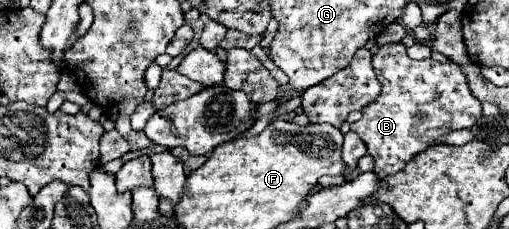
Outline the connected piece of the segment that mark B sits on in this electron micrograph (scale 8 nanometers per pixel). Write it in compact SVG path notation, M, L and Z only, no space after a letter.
M400 42L382 46L378 50L378 54L372 58L372 64L374 64L374 72L376 72L376 78L378 78L382 90L380 90L380 96L362 110L362 118L358 122L350 124L350 130L356 132L364 140L368 154L376 162L374 174L378 178L400 172L404 168L404 164L408 164L408 160L412 160L412 156L426 150L434 140L446 136L452 130L472 128L482 116L482 106L472 96L468 82L466 82L466 76L462 74L458 64L436 62L432 58L412 60L406 54L406 46Z

